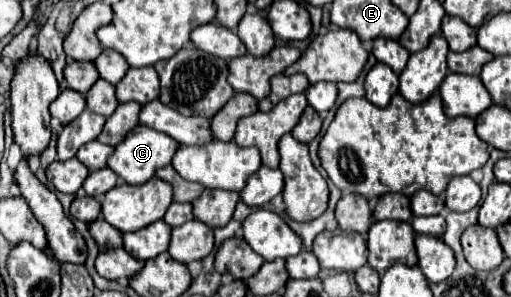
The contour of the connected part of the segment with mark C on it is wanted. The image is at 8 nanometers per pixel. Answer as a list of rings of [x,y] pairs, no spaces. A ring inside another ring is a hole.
[[[136,126],[124,142],[120,142],[114,150],[114,154],[108,158],[108,168],[112,168],[120,180],[124,180],[126,184],[138,186],[138,184],[146,184],[158,168],[166,166],[172,162],[172,156],[176,154],[178,144],[174,142],[174,138],[166,138],[166,134],[158,134],[156,130],[150,130],[148,126]]]

